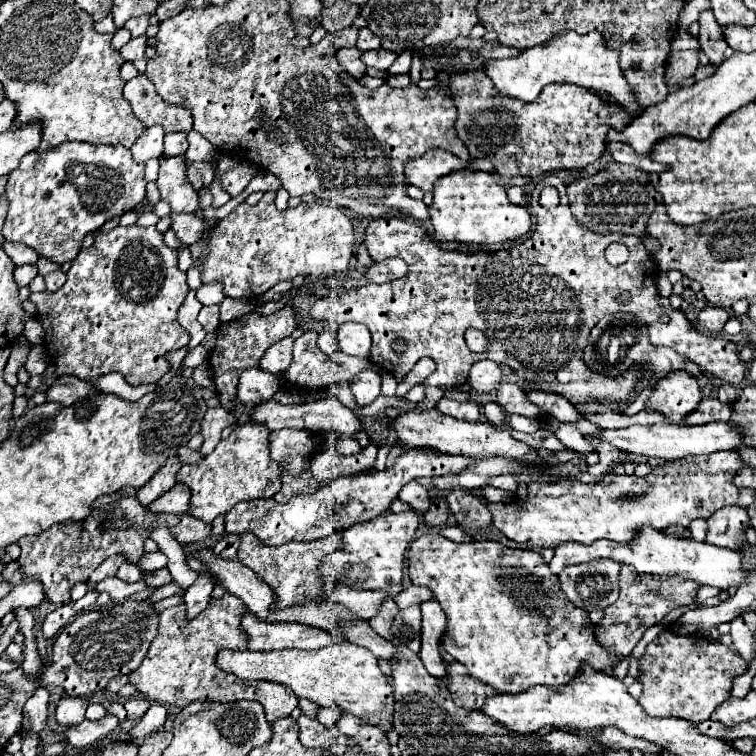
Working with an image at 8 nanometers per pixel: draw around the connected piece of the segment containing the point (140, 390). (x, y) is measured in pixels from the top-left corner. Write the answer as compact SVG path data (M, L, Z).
M109 373L109 375L103 375L99 377L93 385L101 385L103 393L113 393L125 401L139 401L143 395L155 391L157 383L149 383L149 385L139 385L139 387L133 387L129 385L119 373Z

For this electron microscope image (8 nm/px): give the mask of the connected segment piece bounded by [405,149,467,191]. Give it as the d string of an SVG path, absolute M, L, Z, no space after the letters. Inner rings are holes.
M429 149L405 165L407 185L433 191L433 183L444 175L464 169L467 162L444 149Z

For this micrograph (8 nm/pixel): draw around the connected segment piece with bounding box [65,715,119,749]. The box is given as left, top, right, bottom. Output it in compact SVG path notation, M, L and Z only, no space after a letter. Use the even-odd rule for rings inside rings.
M105 715L99 721L85 719L83 723L69 727L65 737L67 737L67 743L73 745L75 749L85 749L85 747L95 745L103 737L107 737L117 727L117 723L119 723L119 719L115 715Z

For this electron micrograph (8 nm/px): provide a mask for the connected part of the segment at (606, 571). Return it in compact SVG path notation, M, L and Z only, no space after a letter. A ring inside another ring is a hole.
M613 559L565 567L559 573L561 589L579 609L603 611L619 597L619 569L621 565Z

